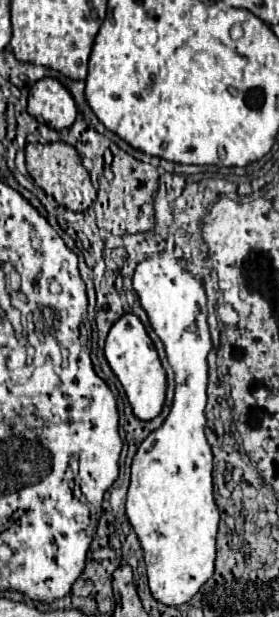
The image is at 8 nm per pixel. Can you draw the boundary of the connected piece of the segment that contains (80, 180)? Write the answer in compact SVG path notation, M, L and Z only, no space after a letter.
M62 141L48 143L48 145L26 145L26 167L32 175L34 183L42 187L46 193L50 193L58 205L70 209L70 211L86 211L94 197L94 187L90 181L88 171L82 167L82 159L76 153L72 145L66 145Z

